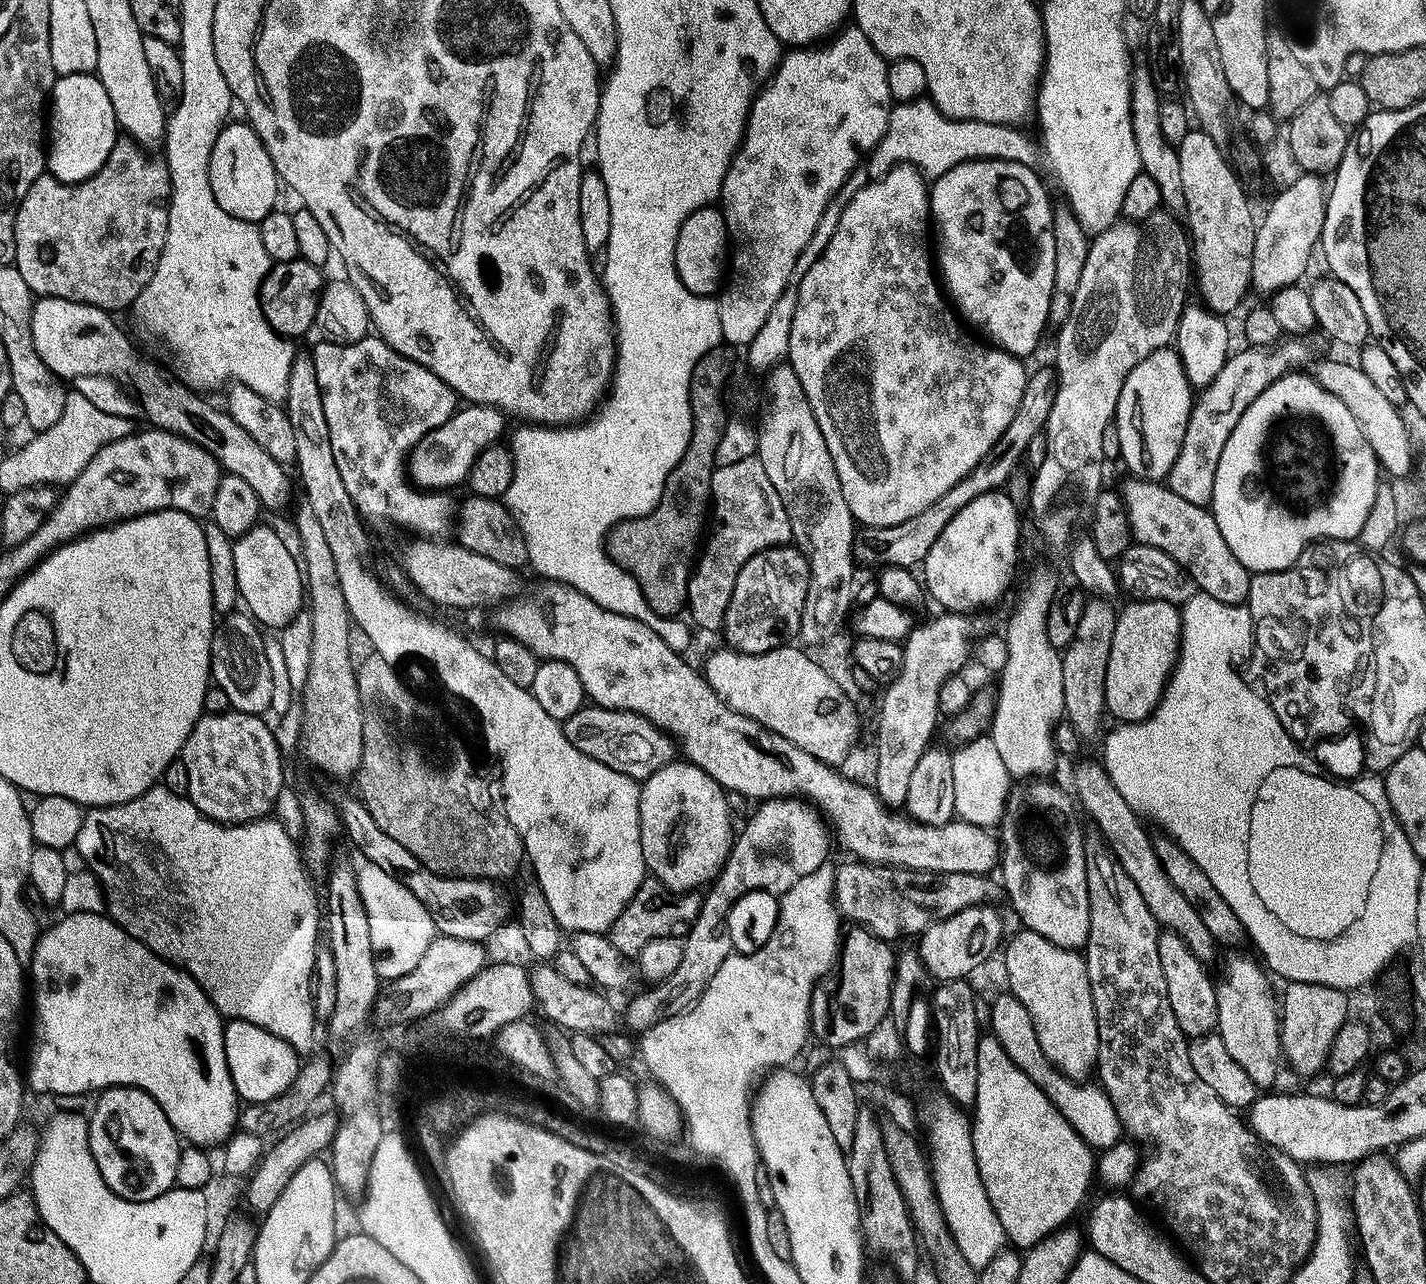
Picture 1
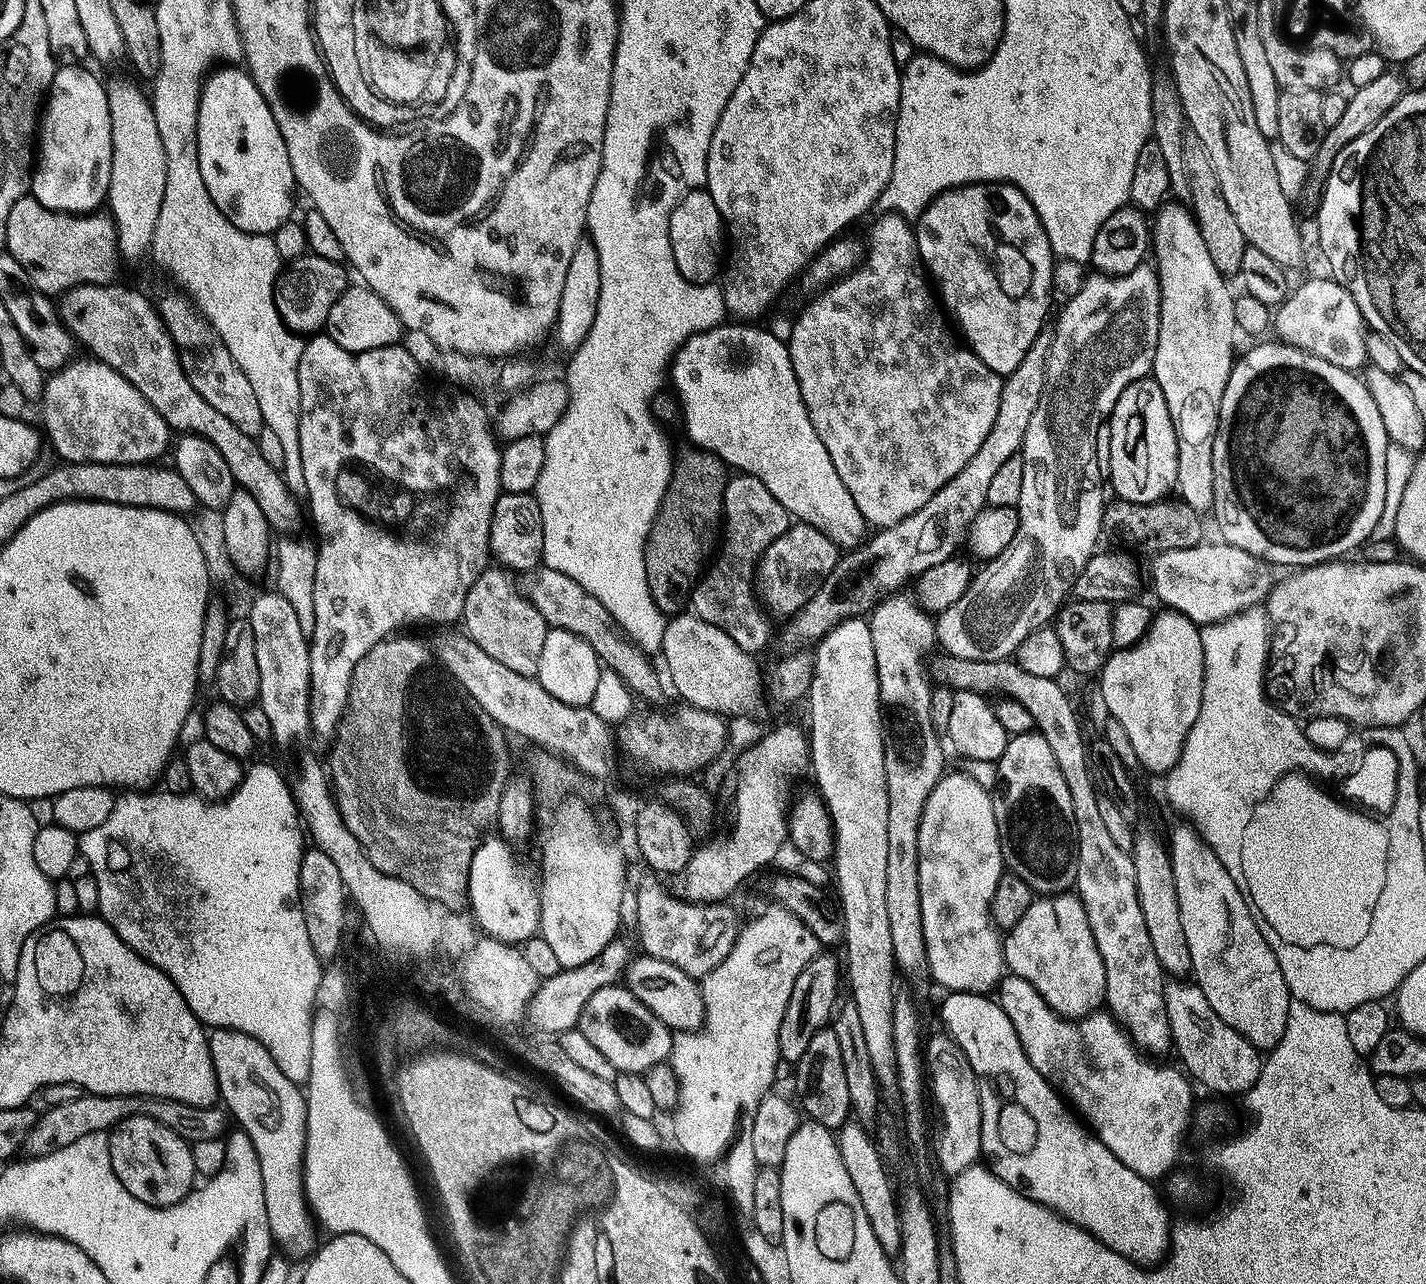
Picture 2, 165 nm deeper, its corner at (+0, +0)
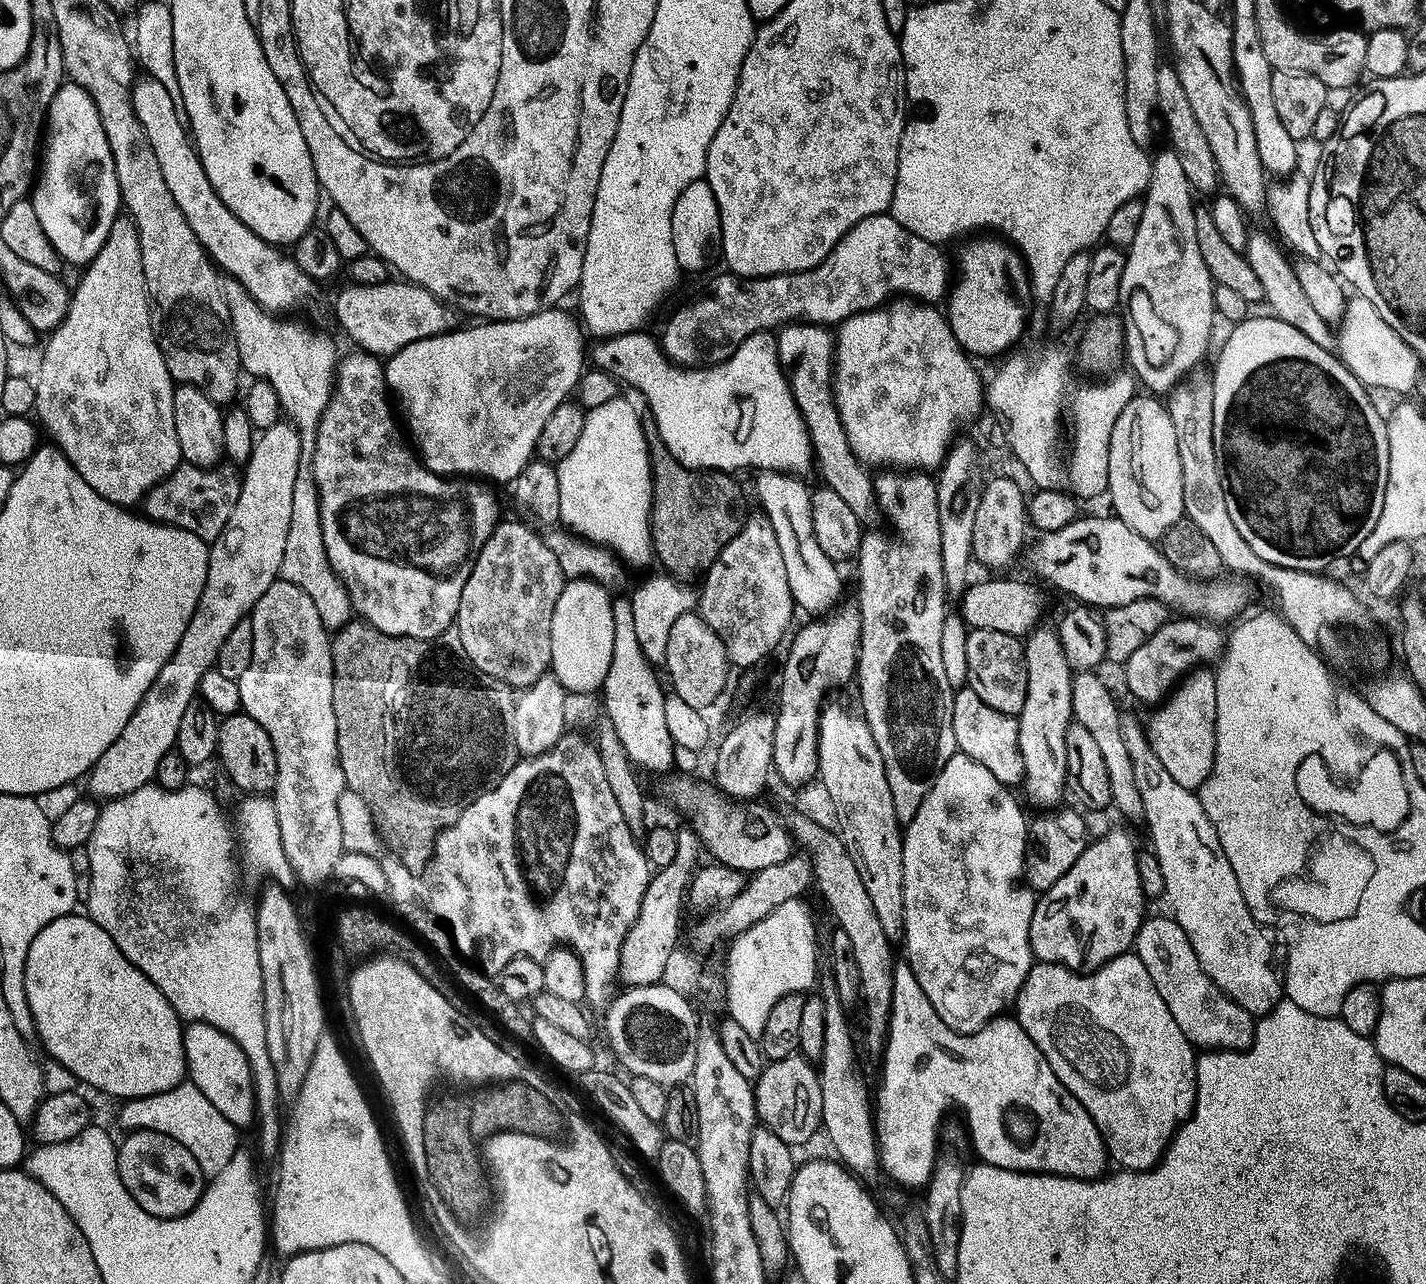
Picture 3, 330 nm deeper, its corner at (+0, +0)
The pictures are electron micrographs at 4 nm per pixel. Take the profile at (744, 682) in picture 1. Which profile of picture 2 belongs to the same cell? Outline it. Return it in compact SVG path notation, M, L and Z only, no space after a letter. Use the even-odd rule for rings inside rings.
M676 614L676 615L673 615L671 617L671 619L668 620L668 625L666 626L666 630L664 631L664 637L662 638L662 646L660 647L660 652L662 653L662 657L664 656L665 666L668 667L668 676L669 677L667 676L667 679L670 681L670 684L671 684L670 679L672 679L672 684L674 687L676 687L677 694L681 696L679 699L681 701L683 701L683 703L692 704L696 708L701 708L702 710L706 710L707 712L719 712L728 718L733 718L732 716L744 716L747 714L747 712L754 711L755 708L758 707L760 703L762 703L762 702L765 703L765 700L766 700L766 680L765 680L765 678L763 680L763 678L760 677L760 668L758 665L756 665L757 657L755 655L753 655L753 653L747 652L746 650L742 650L742 646L738 646L738 642L734 642L734 638L730 638L730 634L726 634L722 630L718 630L718 626L714 626L710 622L706 622L705 620L703 620L703 618L701 618L698 615L695 615L695 614Z

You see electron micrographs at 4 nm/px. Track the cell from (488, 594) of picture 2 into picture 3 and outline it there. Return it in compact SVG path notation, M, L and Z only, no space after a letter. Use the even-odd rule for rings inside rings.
M507 518L497 523L474 562L470 578L466 578L466 586L462 586L462 598L458 602L454 625L454 632L460 635L459 647L470 663L478 670L506 682L513 690L529 688L549 671L552 663L550 622L554 618L558 594L562 594L566 583L562 567L558 566L552 549L544 541L543 535L536 533L535 527L532 528Z

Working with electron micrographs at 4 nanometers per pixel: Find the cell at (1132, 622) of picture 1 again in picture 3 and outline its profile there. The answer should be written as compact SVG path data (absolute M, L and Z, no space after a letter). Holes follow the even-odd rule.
M1197 666L1172 689L1170 695L1155 709L1152 721L1147 721L1146 731L1154 754L1158 754L1162 766L1170 773L1174 782L1193 790L1200 789L1212 772L1216 753L1216 678L1207 667Z

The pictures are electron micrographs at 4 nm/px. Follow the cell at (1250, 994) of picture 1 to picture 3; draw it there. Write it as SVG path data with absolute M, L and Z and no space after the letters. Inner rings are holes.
M1121 711L1120 725L1122 738L1126 741L1126 750L1130 753L1130 762L1134 766L1134 783L1138 786L1138 794L1142 794L1143 823L1148 823L1148 836L1152 839L1152 848L1156 851L1156 864L1160 867L1160 880L1164 883L1164 896L1168 899L1172 919L1182 926L1186 938L1190 938L1190 946L1206 974L1220 987L1226 995L1242 1010L1246 1010L1254 1018L1269 1012L1282 999L1282 976L1272 965L1272 944L1266 933L1260 929L1261 921L1252 915L1246 898L1238 886L1238 878L1234 878L1234 870L1226 858L1216 833L1216 827L1210 822L1206 810L1202 806L1199 795L1193 789L1174 782L1170 778L1166 766L1154 754L1150 746L1145 725L1134 713Z

